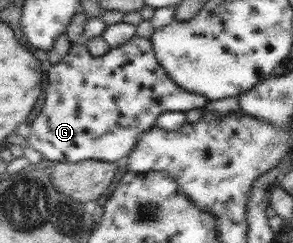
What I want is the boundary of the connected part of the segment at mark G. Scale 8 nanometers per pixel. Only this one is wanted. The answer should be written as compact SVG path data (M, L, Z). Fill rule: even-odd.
M134 35L122 46L111 48L102 56L94 56L86 44L72 44L64 58L51 65L48 71L48 86L42 112L30 124L28 145L42 154L46 160L77 163L80 161L115 162L128 157L134 151L142 134L157 125L158 118L168 111L188 112L194 108L205 108L206 96L191 93L178 86L164 67L158 63L151 39Z

